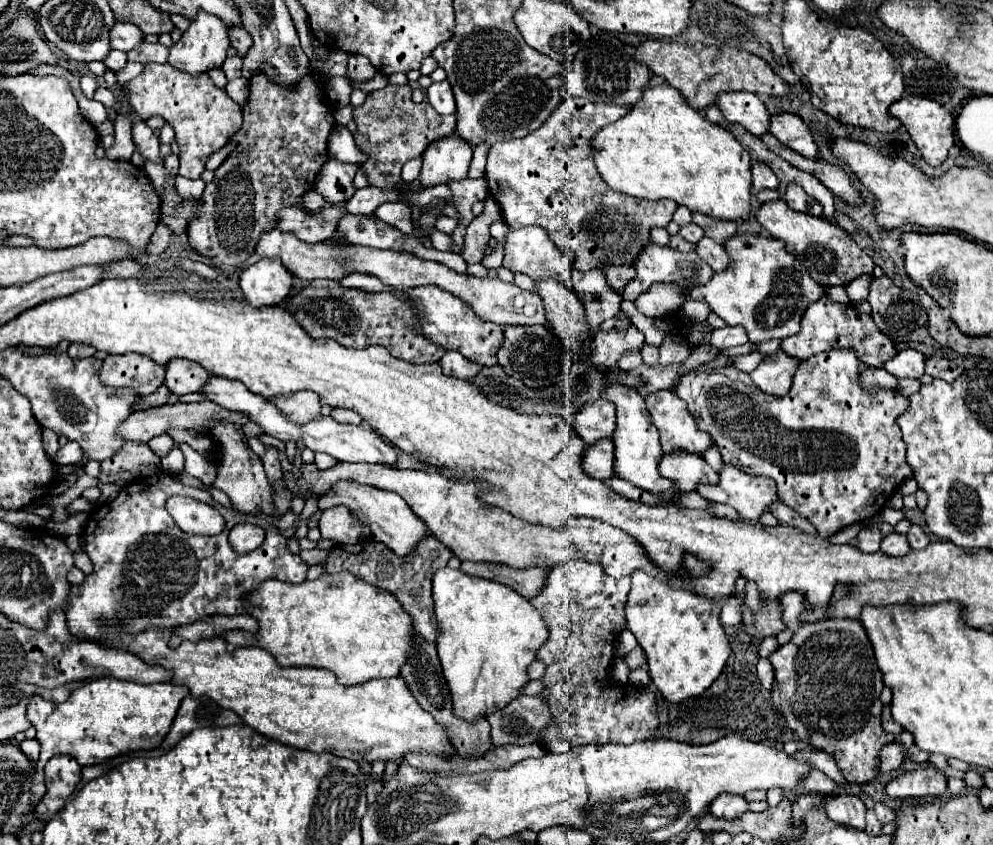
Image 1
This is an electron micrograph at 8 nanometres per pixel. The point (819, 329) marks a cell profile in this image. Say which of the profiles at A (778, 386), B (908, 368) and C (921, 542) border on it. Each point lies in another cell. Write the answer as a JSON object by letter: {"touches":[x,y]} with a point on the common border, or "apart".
{"A":{"touches":[790,355]},"B":{"touches":[890,359]},"C":"apart"}

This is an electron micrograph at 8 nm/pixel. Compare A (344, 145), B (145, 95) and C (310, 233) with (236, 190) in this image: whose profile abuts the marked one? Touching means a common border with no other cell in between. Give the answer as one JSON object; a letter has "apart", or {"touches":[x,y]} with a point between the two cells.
{"A":{"touches":[327,141]},"B":{"touches":[240,127]},"C":{"touches":[283,208]}}

